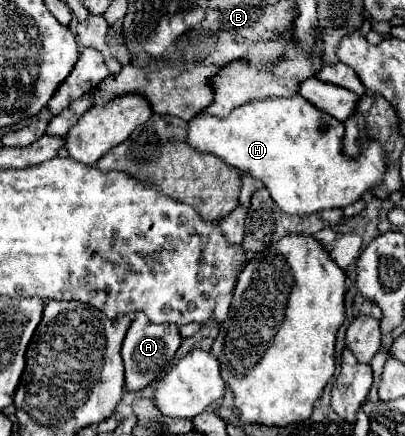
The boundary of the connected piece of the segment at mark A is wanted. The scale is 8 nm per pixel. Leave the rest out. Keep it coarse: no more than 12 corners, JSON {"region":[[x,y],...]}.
{"region":[[145,313],[123,341],[125,387],[151,385],[181,345],[175,325]]}

